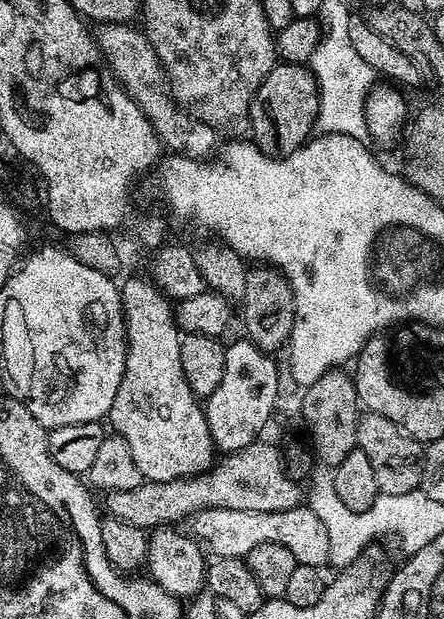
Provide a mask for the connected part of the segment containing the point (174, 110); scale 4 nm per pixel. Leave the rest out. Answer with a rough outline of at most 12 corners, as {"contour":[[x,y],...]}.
{"contour":[[108,22],[96,41],[163,147],[209,159],[218,131],[179,106],[141,29]]}

